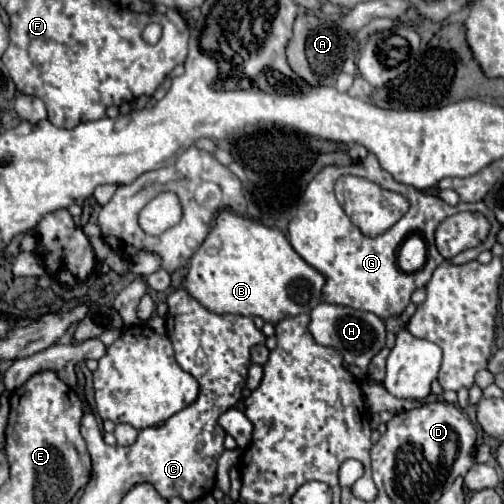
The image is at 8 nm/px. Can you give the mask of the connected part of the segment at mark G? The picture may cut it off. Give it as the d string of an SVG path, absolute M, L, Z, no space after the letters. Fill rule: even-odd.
M368 154L364 160L360 160L358 164L352 164L352 166L326 166L308 184L302 200L304 200L302 210L298 210L298 214L292 218L292 222L288 226L288 238L290 238L292 248L306 262L326 276L326 284L324 284L324 290L322 290L324 302L342 304L342 306L350 306L350 308L356 308L356 310L372 312L382 320L386 320L390 316L400 316L406 310L406 306L410 304L412 292L416 288L422 288L430 280L434 268L444 262L444 258L440 256L440 252L434 246L434 232L436 232L440 222L444 222L448 216L456 214L456 212L476 211L484 214L490 222L490 234L486 236L486 240L482 244L478 244L476 248L468 248L468 250L456 254L450 260L456 266L462 266L462 264L468 264L470 260L476 260L482 250L490 250L492 244L494 244L496 232L500 230L500 224L490 214L490 210L484 206L484 202L460 202L458 206L448 206L438 196L418 192L416 188L406 186L406 184L398 184L386 170L380 168L374 154ZM344 174L366 178L366 180L378 184L380 188L394 190L394 192L402 194L404 198L408 198L410 210L388 232L384 232L376 238L362 236L362 232L350 222L350 218L344 214L344 210L340 208L340 204L334 196L334 182ZM412 232L420 232L422 236L430 238L430 254L428 254L426 264L420 270L416 270L412 274L406 274L396 266L396 250L398 250L398 244L402 244L402 240Z

